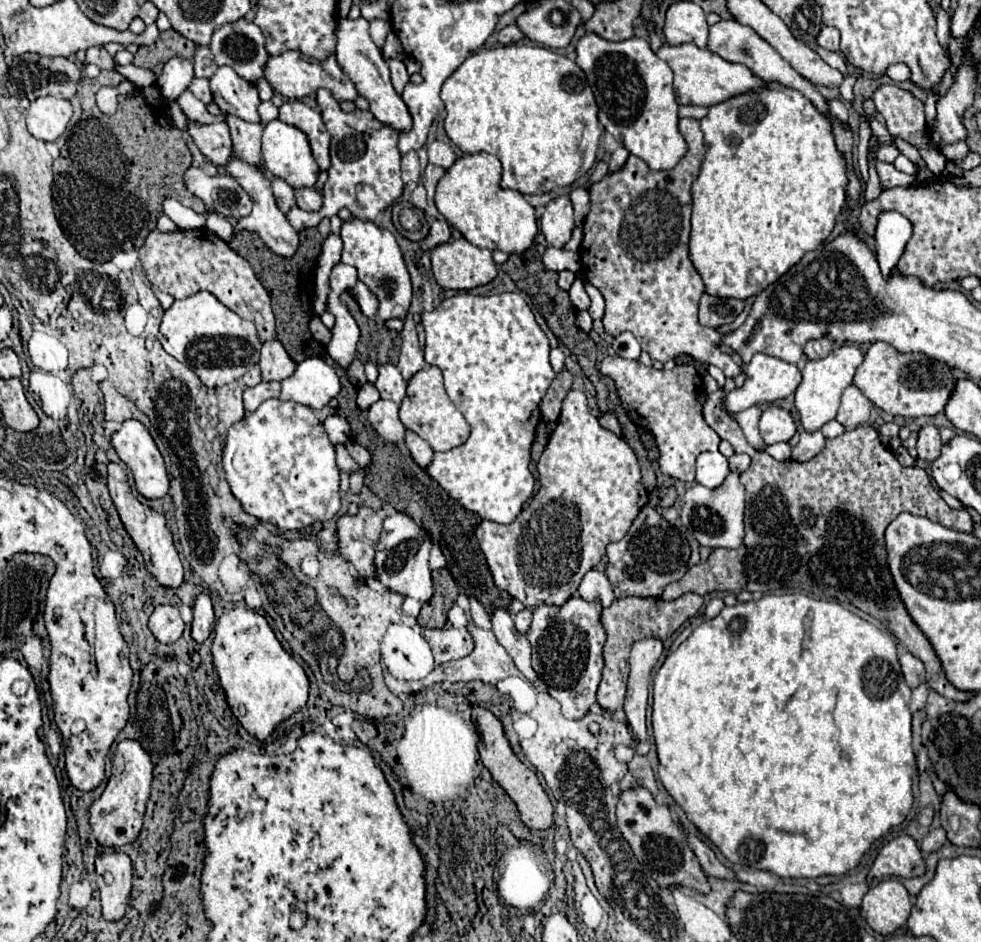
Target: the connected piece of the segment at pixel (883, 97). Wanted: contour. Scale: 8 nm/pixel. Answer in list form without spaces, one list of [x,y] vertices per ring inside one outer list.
[[[880,85],[873,94],[873,101],[877,113],[880,113],[884,119],[886,119],[886,127],[890,131],[890,135],[894,137],[902,137],[904,141],[908,141],[910,145],[914,145],[920,155],[924,157],[924,161],[928,163],[928,169],[934,173],[934,175],[940,175],[946,165],[946,157],[936,147],[930,147],[928,145],[928,139],[926,139],[926,119],[924,119],[924,103],[920,99],[916,99],[910,91],[904,91],[896,85]]]

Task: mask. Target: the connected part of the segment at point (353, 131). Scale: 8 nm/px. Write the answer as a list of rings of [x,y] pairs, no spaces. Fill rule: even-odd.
[[[318,89],[316,101],[322,111],[324,125],[332,137],[332,143],[330,143],[332,167],[328,171],[328,181],[322,189],[324,205],[320,213],[308,213],[298,207],[292,207],[286,213],[286,217],[296,231],[316,227],[320,219],[336,215],[342,207],[350,209],[350,213],[356,219],[374,221],[374,217],[382,209],[390,207],[402,195],[402,189],[404,189],[404,183],[400,177],[400,151],[396,147],[398,131],[392,129],[390,125],[380,123],[370,111],[356,109],[352,113],[344,113],[340,109],[340,103],[334,99],[334,95],[328,89]]]

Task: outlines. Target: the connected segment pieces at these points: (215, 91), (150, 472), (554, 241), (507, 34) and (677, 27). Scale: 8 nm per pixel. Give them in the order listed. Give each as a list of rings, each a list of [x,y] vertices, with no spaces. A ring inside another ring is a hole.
[[[218,67],[218,71],[210,77],[210,91],[214,103],[220,107],[222,113],[252,123],[260,121],[258,117],[260,97],[256,87],[250,81],[238,77],[232,67]]]
[[[124,421],[122,429],[112,435],[112,445],[114,445],[118,457],[132,471],[134,481],[136,481],[136,489],[138,489],[138,493],[142,497],[160,499],[160,497],[164,497],[168,493],[168,473],[166,473],[164,459],[162,459],[158,447],[156,447],[154,439],[150,437],[148,429],[140,421]]]
[[[556,197],[546,205],[540,219],[540,231],[544,233],[550,247],[562,249],[574,229],[574,211],[568,197]]]
[[[508,25],[498,31],[498,43],[502,43],[502,45],[510,45],[520,39],[524,39],[524,33],[520,33],[520,29],[516,25]]]
[[[694,1],[672,3],[666,11],[664,37],[670,45],[694,43],[704,49],[708,41],[708,23],[702,7]]]

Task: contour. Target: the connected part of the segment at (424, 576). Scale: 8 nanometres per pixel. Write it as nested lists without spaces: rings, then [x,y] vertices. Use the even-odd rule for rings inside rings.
[[[394,513],[384,521],[384,529],[376,545],[378,581],[384,587],[400,595],[414,597],[420,603],[426,603],[434,593],[432,575],[428,569],[428,557],[430,557],[430,537],[410,517],[404,517],[402,513]]]

